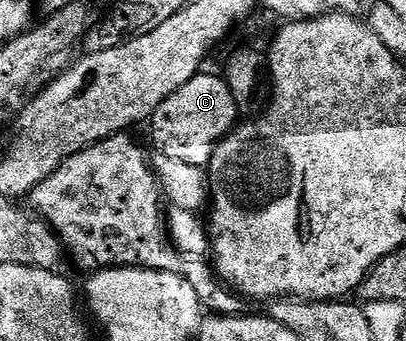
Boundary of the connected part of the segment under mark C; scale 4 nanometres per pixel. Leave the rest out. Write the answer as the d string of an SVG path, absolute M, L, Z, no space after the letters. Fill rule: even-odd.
M198 74L191 78L191 82L187 82L187 86L179 86L179 90L175 90L171 98L164 100L151 117L156 151L196 168L208 165L211 154L217 149L217 143L233 131L239 120L239 103L232 96L224 79L220 75L205 75Z

